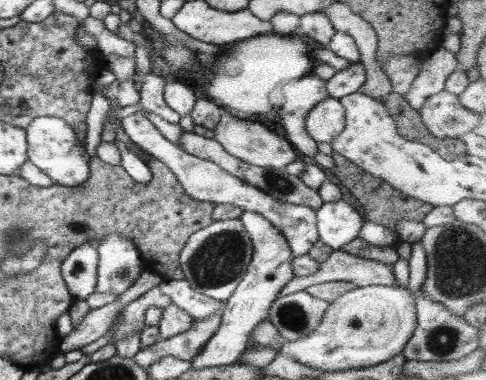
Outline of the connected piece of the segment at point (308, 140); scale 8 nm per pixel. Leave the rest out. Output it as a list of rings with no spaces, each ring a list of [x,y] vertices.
[[[312,67],[311,71],[307,71],[305,75],[291,79],[291,82],[281,83],[269,93],[269,103],[271,103],[271,111],[269,113],[277,113],[277,121],[281,123],[285,130],[285,138],[299,155],[307,157],[307,159],[312,160],[314,158],[315,154],[317,154],[318,146],[317,142],[307,134],[305,119],[307,119],[309,111],[319,101],[325,101],[325,99],[331,99],[329,93],[327,93],[327,81],[317,75],[313,75]]]

